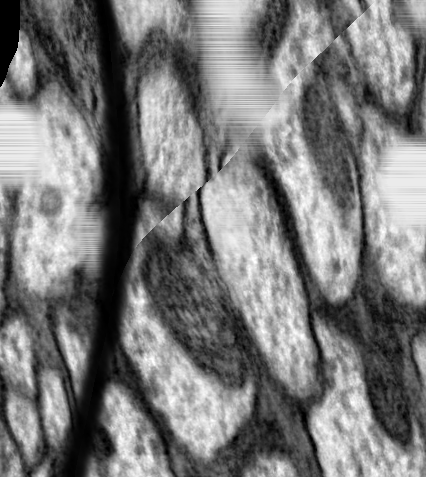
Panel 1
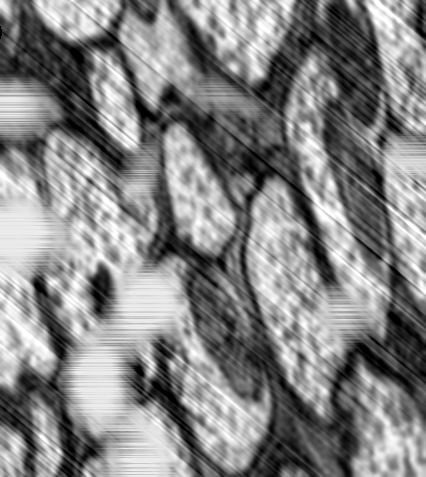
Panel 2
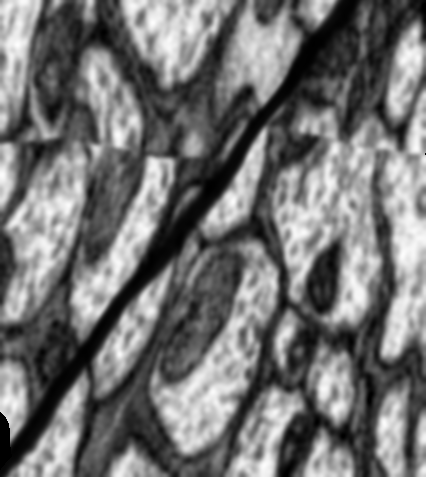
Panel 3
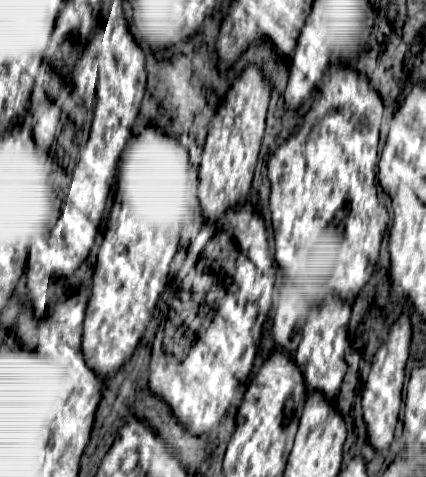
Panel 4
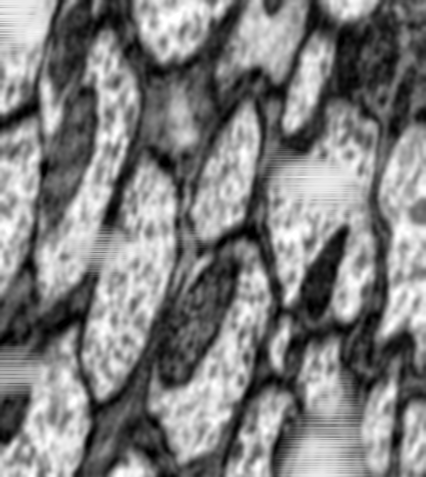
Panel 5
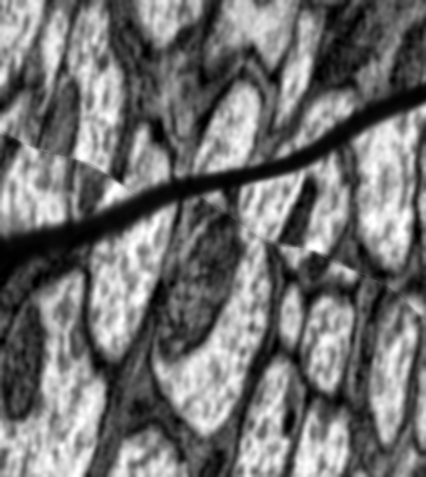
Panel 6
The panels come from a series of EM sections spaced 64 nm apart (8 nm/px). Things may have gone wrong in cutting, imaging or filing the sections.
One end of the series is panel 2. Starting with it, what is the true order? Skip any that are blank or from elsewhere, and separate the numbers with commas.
2, 3, 5, 4, 1, 6

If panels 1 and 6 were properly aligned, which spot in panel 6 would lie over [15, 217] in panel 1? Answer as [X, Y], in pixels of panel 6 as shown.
[418, 195]

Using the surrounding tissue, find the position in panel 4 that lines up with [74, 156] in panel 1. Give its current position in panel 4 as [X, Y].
[403, 148]

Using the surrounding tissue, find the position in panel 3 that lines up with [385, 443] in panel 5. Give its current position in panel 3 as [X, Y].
[400, 440]

